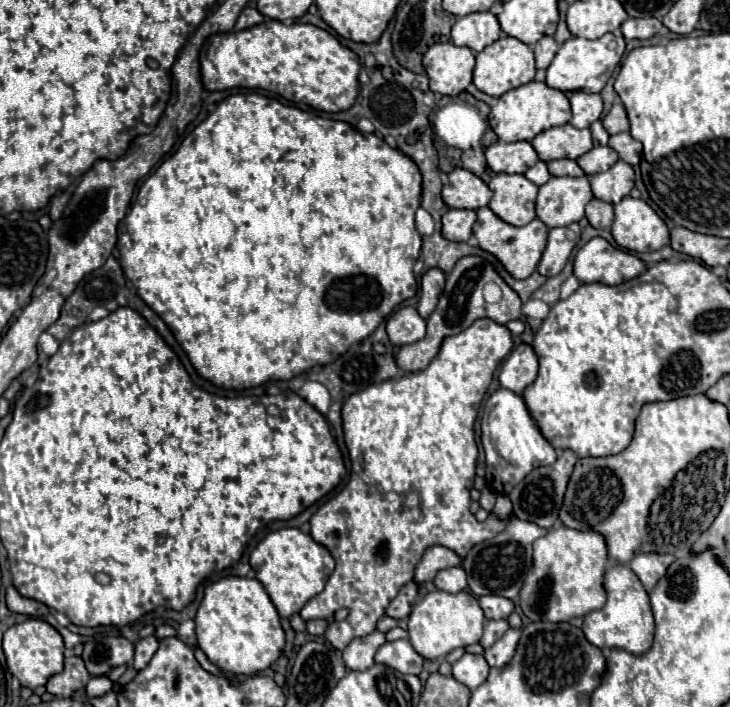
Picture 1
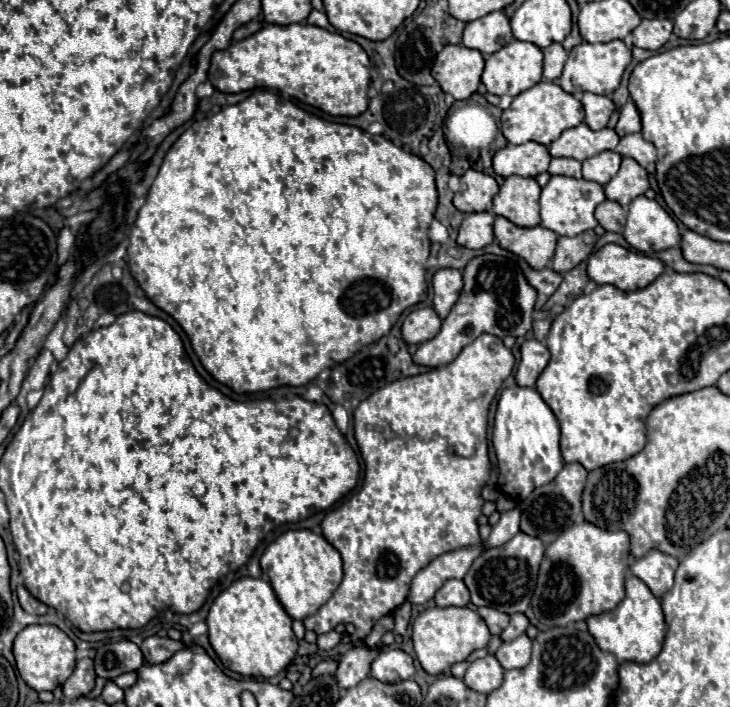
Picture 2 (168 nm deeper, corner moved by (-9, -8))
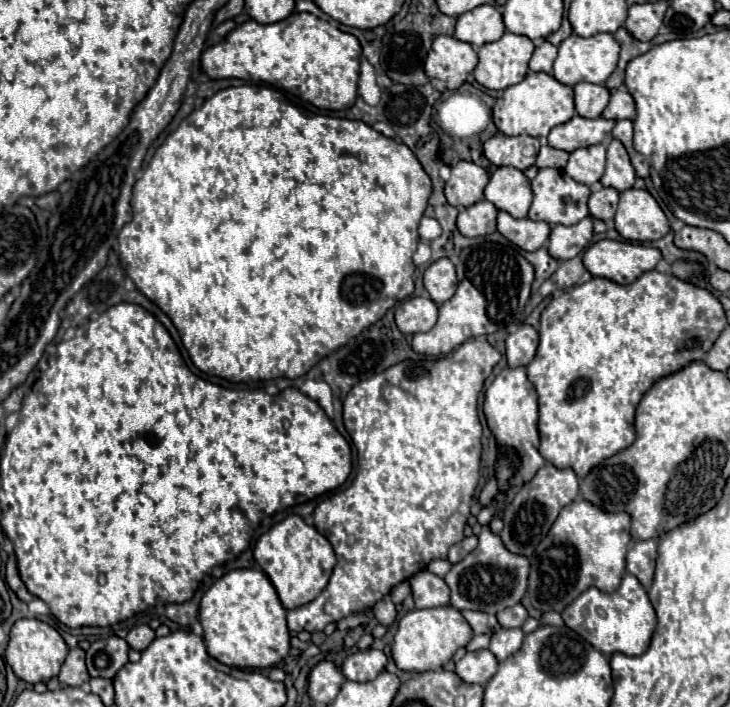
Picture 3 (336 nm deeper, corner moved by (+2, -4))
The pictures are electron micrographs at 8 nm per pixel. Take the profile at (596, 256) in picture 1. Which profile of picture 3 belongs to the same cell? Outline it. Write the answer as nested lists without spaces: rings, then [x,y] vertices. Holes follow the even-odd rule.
[[[601,239],[583,253],[583,263],[593,277],[605,277],[619,285],[633,283],[645,271],[655,269],[659,259],[659,249],[611,239]]]

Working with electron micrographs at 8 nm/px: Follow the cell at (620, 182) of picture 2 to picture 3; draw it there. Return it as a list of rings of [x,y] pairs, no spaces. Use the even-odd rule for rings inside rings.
[[[613,139],[607,145],[607,167],[605,167],[605,173],[601,177],[601,185],[613,187],[621,193],[621,191],[627,191],[633,187],[635,177],[637,175],[635,175],[635,169],[629,161],[625,147],[621,145],[621,141]]]

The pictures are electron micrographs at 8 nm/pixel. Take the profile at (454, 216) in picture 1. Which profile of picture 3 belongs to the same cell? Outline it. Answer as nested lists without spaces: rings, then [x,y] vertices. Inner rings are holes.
[[[483,199],[471,207],[459,209],[457,229],[465,237],[489,235],[495,231],[495,217],[497,217],[497,209]]]

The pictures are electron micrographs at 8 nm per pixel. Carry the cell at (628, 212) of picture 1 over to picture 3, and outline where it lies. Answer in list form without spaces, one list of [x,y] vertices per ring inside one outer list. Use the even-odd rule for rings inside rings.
[[[645,189],[623,191],[613,221],[617,233],[633,243],[657,241],[669,233],[669,221],[663,209]]]

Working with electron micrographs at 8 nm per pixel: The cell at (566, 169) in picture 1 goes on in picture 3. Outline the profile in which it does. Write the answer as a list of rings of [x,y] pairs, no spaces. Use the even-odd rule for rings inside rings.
[[[547,143],[541,145],[541,151],[537,155],[537,167],[543,169],[543,167],[553,167],[553,169],[563,169],[565,163],[569,161],[569,153],[567,151],[559,151],[559,149],[553,149],[549,147]]]

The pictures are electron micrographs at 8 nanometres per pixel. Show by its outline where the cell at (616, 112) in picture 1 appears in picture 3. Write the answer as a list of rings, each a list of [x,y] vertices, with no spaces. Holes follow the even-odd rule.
[[[621,87],[621,89],[613,91],[611,101],[603,111],[603,117],[613,119],[613,121],[619,121],[619,119],[633,121],[635,119],[635,103],[633,103],[633,97],[629,95],[627,89]]]

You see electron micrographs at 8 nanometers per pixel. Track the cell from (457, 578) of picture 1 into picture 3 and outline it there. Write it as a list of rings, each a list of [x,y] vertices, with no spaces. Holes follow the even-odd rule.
[[[419,571],[417,575],[413,575],[409,579],[409,583],[413,589],[413,599],[415,599],[417,609],[449,605],[451,591],[441,577],[433,575],[429,571]]]

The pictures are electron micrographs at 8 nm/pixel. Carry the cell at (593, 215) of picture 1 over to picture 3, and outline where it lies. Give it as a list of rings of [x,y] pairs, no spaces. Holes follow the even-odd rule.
[[[601,187],[595,189],[589,197],[589,213],[593,219],[601,219],[605,223],[611,223],[617,211],[617,201],[619,193],[611,187]]]

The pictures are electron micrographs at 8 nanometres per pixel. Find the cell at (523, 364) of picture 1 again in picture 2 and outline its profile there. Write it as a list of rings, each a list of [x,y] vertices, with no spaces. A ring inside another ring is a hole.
[[[528,339],[520,345],[520,363],[516,369],[516,383],[522,387],[534,387],[538,375],[550,361],[548,347],[538,339]]]

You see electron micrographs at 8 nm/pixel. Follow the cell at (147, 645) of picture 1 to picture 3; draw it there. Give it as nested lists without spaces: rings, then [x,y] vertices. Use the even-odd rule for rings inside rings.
[[[147,625],[131,629],[129,635],[127,635],[127,643],[135,651],[145,651],[145,647],[149,647],[149,643],[153,639],[155,639],[155,631],[151,627],[147,627]]]

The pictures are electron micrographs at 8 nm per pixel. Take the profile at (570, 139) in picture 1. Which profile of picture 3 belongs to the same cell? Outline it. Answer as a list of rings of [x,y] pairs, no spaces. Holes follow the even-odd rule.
[[[575,115],[571,121],[551,129],[547,143],[555,149],[573,153],[579,147],[591,147],[591,145],[601,143],[611,133],[613,125],[615,125],[615,121],[607,121],[603,117],[585,119],[585,117]]]

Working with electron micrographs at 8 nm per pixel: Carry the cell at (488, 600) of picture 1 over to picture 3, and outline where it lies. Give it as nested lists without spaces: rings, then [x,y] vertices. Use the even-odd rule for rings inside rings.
[[[463,611],[463,617],[469,621],[475,635],[491,633],[491,631],[497,629],[495,615],[489,615],[489,613],[483,613],[483,611]]]

